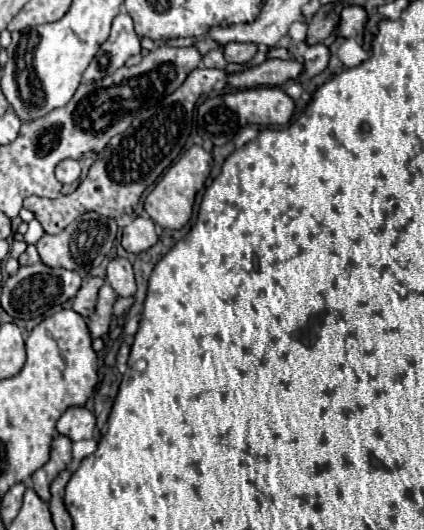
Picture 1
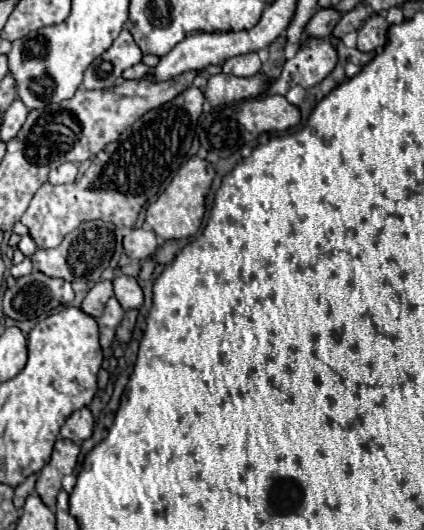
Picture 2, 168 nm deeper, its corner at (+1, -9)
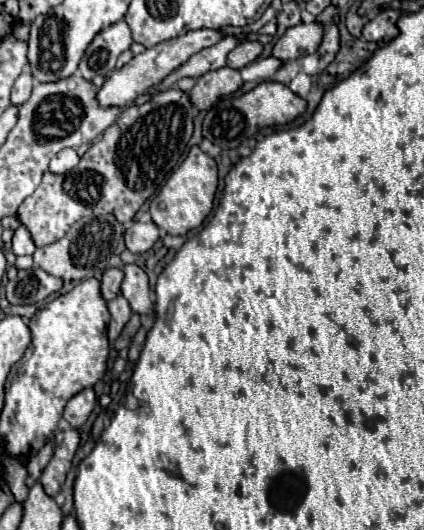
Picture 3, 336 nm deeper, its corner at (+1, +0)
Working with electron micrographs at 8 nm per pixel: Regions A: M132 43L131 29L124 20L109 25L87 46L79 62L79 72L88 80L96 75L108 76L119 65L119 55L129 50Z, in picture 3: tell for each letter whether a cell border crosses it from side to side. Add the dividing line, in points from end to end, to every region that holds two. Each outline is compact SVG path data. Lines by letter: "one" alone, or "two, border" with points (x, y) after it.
A: one

